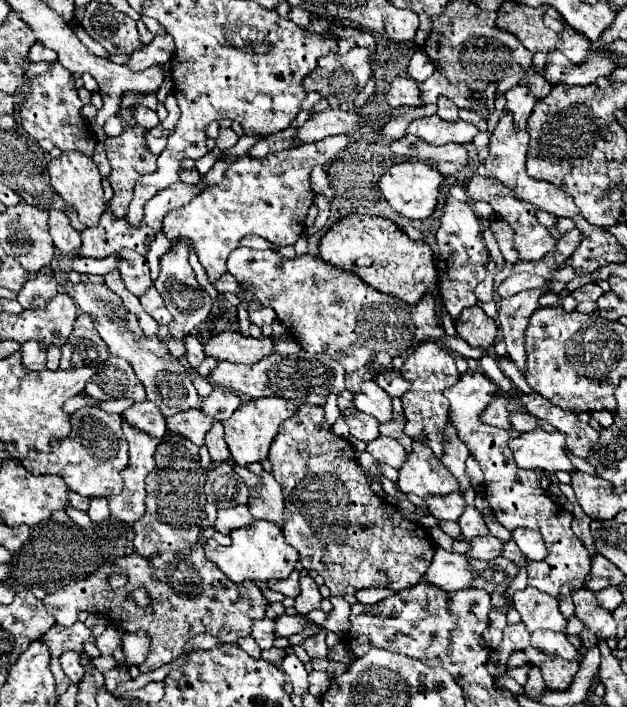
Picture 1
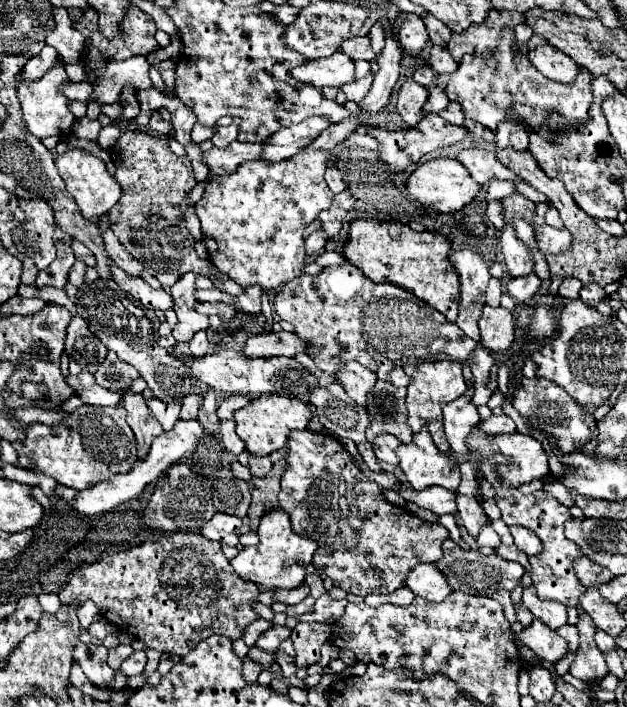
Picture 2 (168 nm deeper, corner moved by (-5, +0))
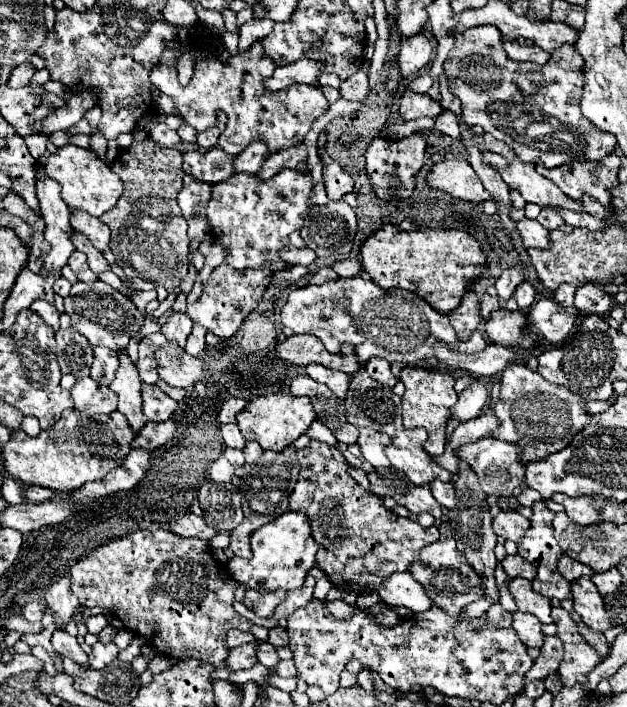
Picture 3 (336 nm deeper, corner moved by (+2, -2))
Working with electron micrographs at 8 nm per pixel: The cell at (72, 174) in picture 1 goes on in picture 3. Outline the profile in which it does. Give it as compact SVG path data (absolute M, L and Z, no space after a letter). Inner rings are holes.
M65 145L57 149L57 153L49 155L45 163L45 173L61 185L61 197L71 209L87 211L93 217L101 217L105 211L109 211L123 191L121 179L113 173L109 165L105 165L93 151L75 145Z

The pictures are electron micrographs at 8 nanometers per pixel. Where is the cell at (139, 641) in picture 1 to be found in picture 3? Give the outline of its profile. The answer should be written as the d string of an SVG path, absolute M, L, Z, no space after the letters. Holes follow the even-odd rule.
M95 643L93 651L89 653L89 667L91 669L105 669L111 661L117 659L117 645L115 643Z

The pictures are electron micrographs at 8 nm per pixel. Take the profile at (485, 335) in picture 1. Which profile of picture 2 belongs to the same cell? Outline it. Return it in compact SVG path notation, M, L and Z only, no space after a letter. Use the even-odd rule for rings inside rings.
M484 307L484 313L480 317L480 343L496 353L506 351L514 337L516 337L516 325L514 325L514 315L502 307Z

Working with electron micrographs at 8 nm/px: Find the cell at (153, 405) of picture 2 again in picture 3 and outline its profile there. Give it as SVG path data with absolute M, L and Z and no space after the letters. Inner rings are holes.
M143 385L141 397L143 397L143 413L145 413L145 417L149 421L155 421L155 423L167 421L173 415L175 407L177 407L175 399L171 399L161 389L151 387L151 385Z

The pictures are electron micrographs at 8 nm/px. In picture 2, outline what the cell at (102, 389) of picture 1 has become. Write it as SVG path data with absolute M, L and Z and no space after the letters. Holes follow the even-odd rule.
M108 351L104 363L98 367L98 371L94 373L94 377L96 377L96 383L102 385L104 389L122 393L124 389L128 389L132 385L134 379L140 377L140 373L132 365L120 361L116 357L116 353Z

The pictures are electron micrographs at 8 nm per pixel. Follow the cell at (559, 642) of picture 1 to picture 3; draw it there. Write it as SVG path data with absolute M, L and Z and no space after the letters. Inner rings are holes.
M513 613L513 629L517 631L519 639L525 643L525 647L529 649L541 649L543 647L543 631L541 631L541 623L529 615L529 613Z

